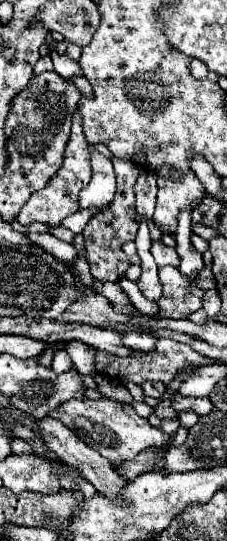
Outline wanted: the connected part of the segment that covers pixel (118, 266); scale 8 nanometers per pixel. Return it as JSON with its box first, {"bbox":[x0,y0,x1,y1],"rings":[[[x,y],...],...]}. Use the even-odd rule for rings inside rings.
{"bbox":[84,158,140,282],"rings":[[[112,158],[116,182],[118,182],[118,190],[112,200],[112,204],[98,212],[96,216],[90,218],[90,222],[84,228],[84,238],[86,238],[86,248],[88,248],[88,262],[92,266],[92,274],[98,280],[108,280],[108,282],[116,282],[124,276],[126,268],[130,266],[130,260],[126,258],[122,244],[128,240],[134,240],[136,230],[138,230],[138,222],[136,222],[136,208],[134,208],[134,184],[136,178],[140,176],[140,168],[136,164],[132,164],[130,160],[122,160],[122,158]]]}

